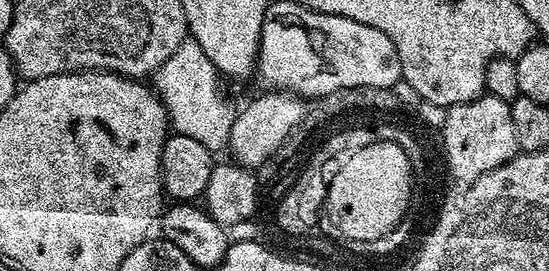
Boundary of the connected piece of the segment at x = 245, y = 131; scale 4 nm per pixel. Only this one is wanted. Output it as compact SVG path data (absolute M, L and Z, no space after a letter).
M265 90L264 95L252 99L236 112L236 120L230 131L227 150L232 151L231 158L242 167L257 169L276 150L285 146L285 140L292 135L295 128L305 117L306 103L299 95L286 91Z

